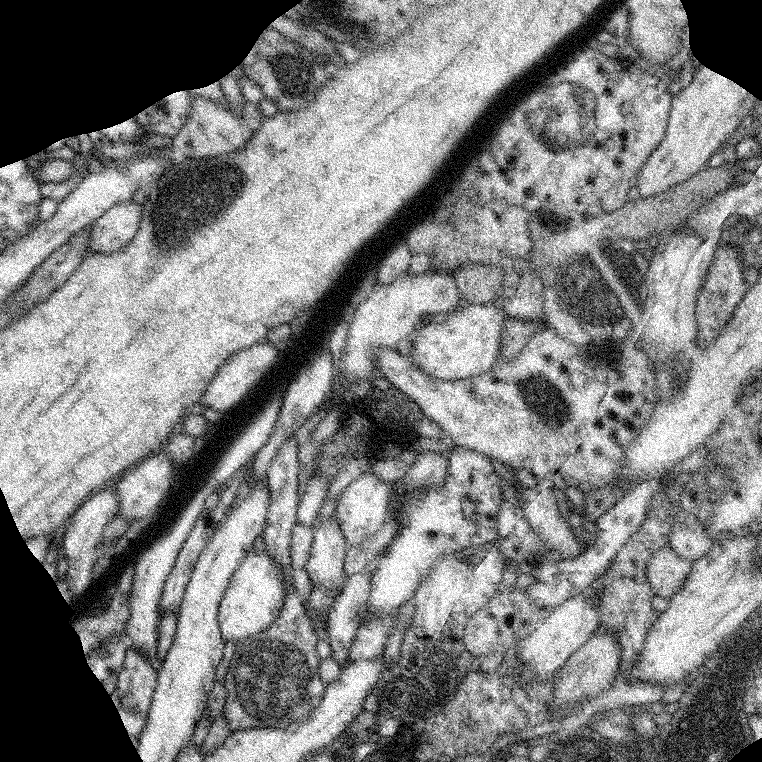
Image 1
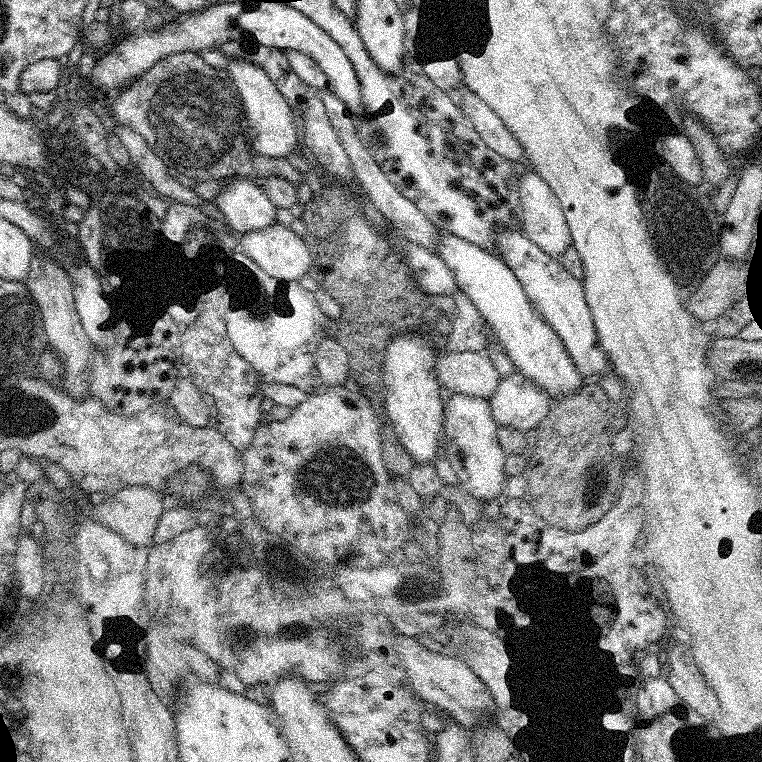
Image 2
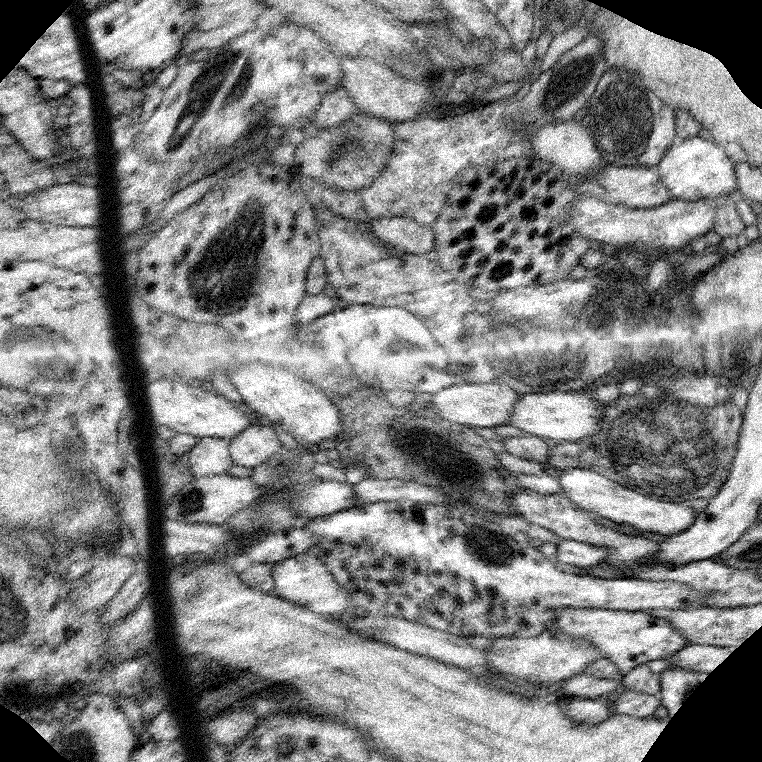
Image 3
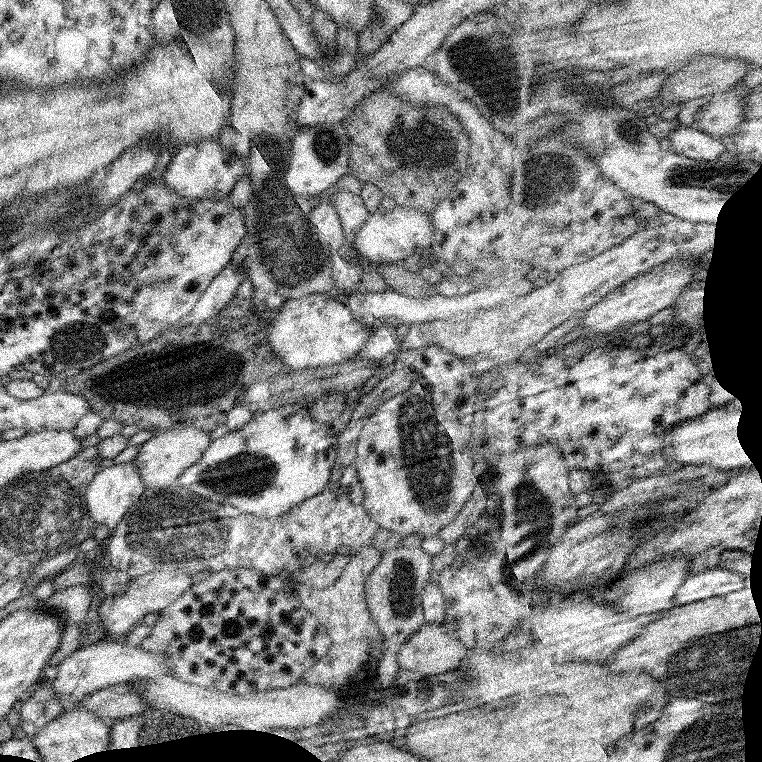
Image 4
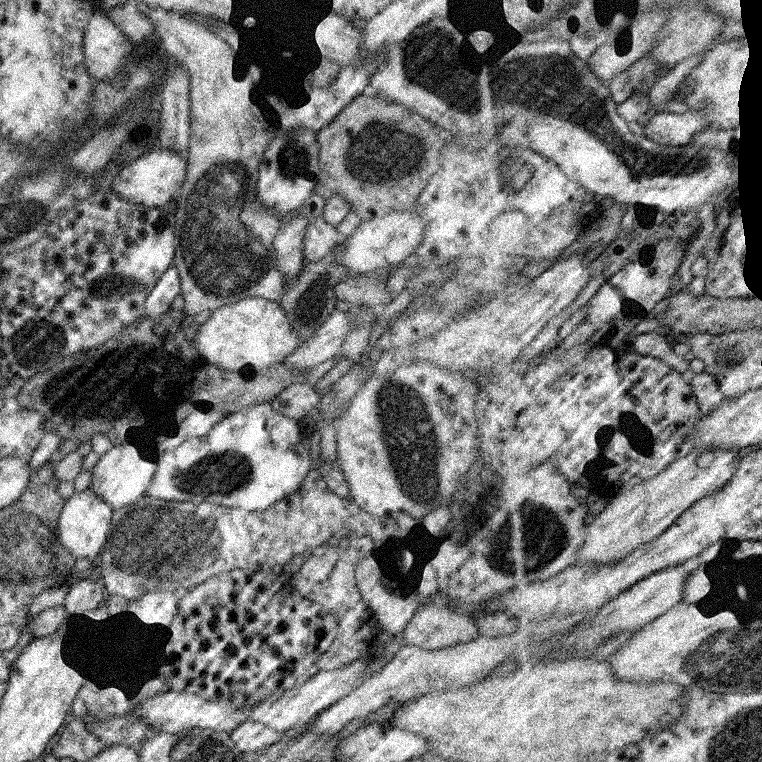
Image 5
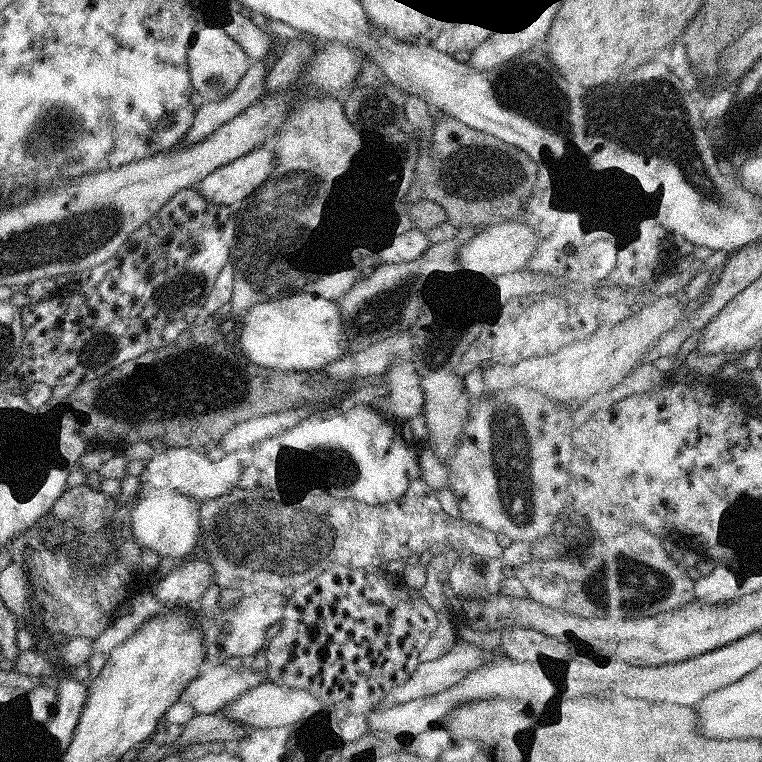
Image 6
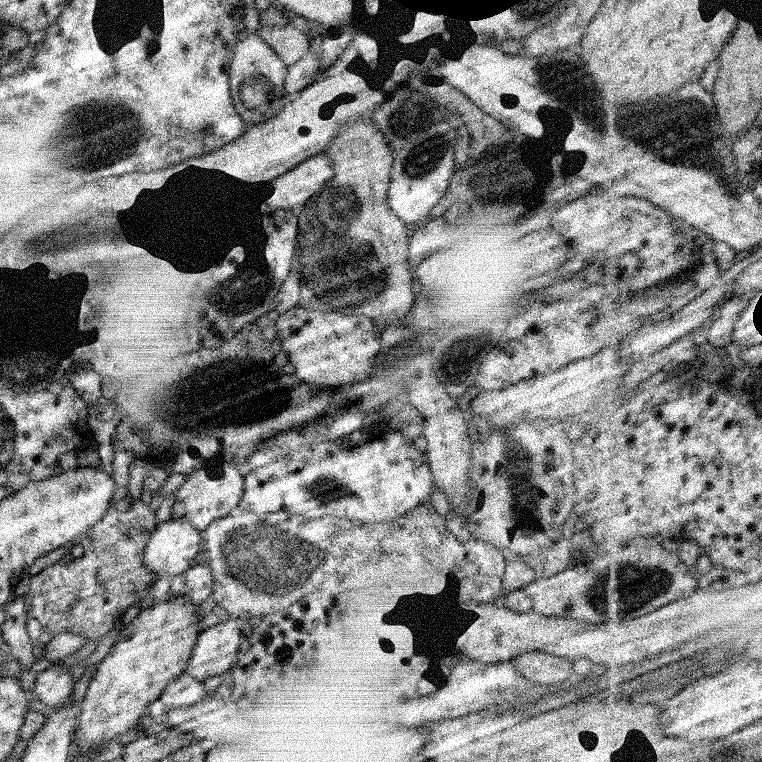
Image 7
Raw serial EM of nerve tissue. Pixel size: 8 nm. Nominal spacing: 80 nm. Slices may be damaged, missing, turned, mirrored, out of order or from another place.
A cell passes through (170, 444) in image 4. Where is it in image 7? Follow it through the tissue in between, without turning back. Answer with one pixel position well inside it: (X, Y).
(208, 494)

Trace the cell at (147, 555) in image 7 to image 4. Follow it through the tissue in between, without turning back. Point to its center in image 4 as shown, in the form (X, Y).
(114, 488)

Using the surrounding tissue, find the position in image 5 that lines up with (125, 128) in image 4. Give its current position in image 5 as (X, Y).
(57, 155)

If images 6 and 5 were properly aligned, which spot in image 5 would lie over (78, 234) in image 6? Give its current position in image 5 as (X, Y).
(0, 224)

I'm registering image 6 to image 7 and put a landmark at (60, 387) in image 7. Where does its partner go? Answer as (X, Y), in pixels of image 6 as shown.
(9, 388)

